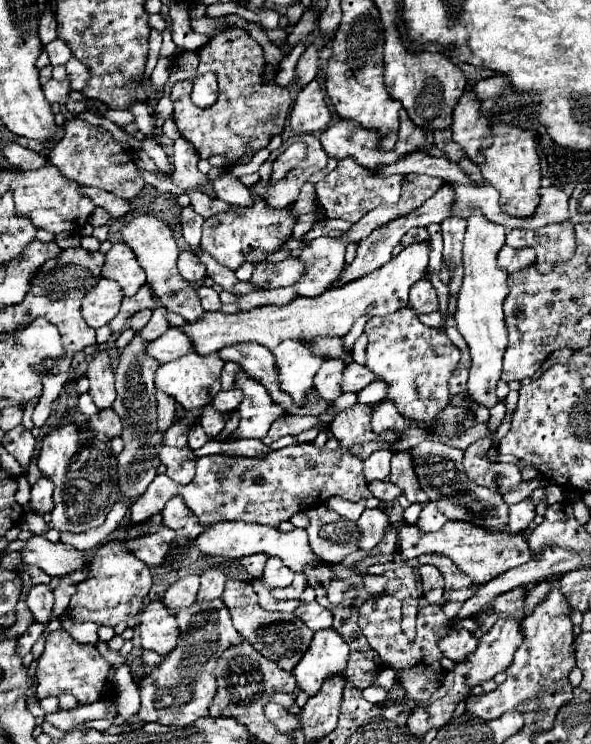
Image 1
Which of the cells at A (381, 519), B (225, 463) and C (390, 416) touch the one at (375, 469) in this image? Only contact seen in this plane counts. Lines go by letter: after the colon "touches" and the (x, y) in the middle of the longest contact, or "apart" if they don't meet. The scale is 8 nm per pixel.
A: apart
B: touches (362, 472)
C: apart

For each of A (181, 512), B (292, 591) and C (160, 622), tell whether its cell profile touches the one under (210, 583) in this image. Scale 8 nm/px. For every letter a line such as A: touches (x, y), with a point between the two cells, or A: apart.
A: apart
B: apart
C: apart

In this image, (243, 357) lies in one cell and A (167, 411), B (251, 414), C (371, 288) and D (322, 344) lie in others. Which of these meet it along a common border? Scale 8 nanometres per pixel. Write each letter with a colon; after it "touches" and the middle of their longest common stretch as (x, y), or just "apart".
A: apart
B: touches (264, 387)
C: touches (246, 341)
D: apart

